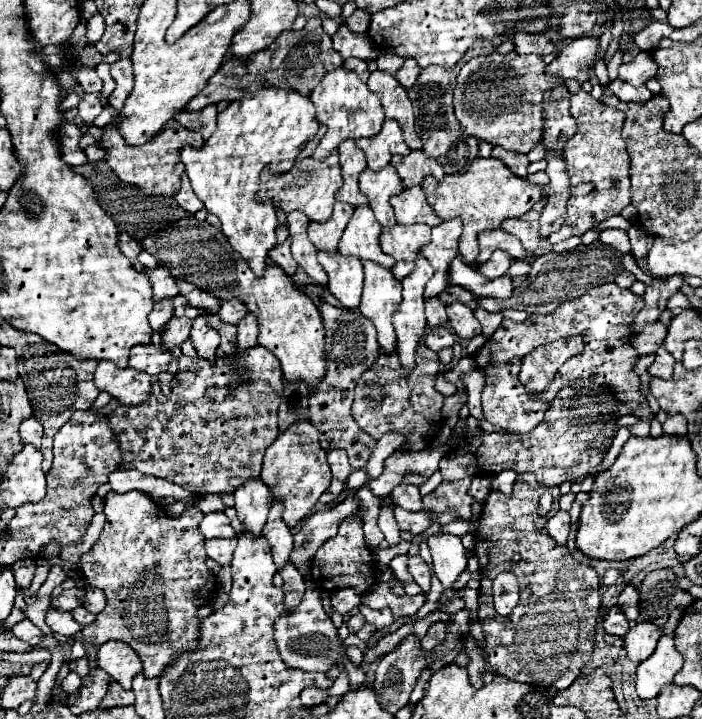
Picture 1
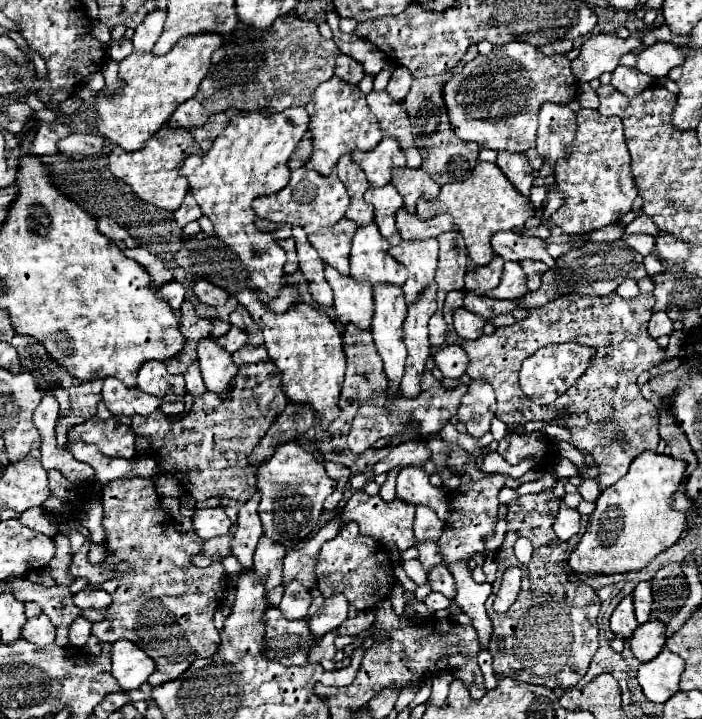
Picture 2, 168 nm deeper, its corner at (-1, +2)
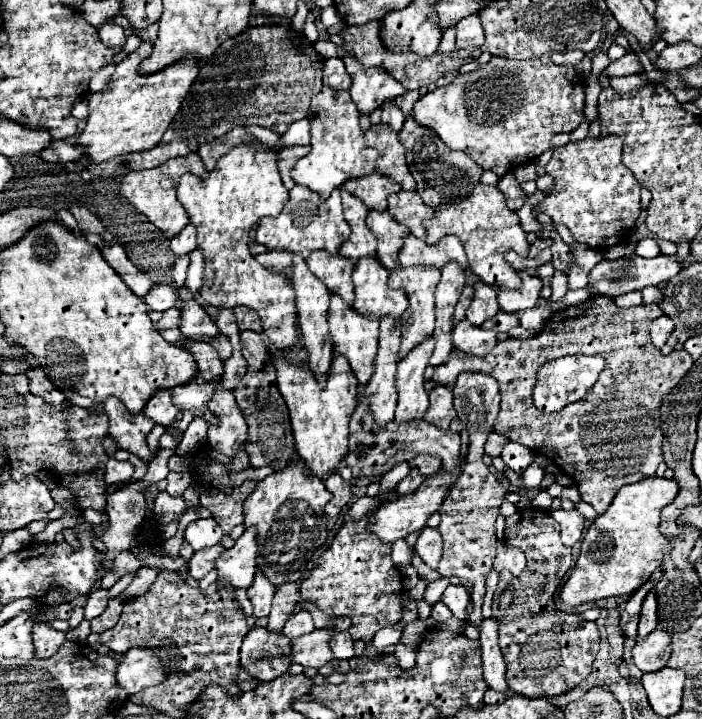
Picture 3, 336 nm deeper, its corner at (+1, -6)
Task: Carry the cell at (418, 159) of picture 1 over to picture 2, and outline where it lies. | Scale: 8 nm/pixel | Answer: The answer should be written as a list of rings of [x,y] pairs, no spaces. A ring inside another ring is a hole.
[[[394,169],[390,183],[404,197],[404,207],[408,213],[416,213],[416,203],[420,197],[430,201],[440,193],[440,185],[434,183],[424,169]]]

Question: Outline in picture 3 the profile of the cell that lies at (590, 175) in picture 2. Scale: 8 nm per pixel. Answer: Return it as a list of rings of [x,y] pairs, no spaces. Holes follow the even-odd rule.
[[[618,135],[584,137],[582,141],[554,147],[552,159],[546,165],[546,173],[554,177],[554,191],[536,205],[548,213],[554,223],[562,223],[570,229],[574,241],[590,247],[618,245],[624,235],[634,227],[640,215],[640,185],[626,165],[620,161],[622,141]]]

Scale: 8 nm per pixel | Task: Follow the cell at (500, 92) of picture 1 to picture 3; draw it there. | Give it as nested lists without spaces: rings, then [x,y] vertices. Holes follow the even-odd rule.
[[[548,55],[528,61],[492,57],[486,65],[478,65],[478,69],[458,75],[452,83],[428,91],[418,99],[412,115],[420,125],[432,127],[450,149],[474,155],[474,161],[482,165],[482,169],[490,169],[502,177],[514,167],[534,161],[540,153],[544,153],[550,147],[550,139],[554,133],[574,131],[582,123],[584,81],[574,67],[554,65]]]

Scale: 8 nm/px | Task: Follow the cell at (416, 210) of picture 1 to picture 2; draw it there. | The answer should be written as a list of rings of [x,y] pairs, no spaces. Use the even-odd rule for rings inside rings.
[[[400,209],[400,213],[396,215],[396,225],[400,237],[406,241],[436,239],[440,233],[448,233],[454,229],[454,221],[448,215],[436,215],[430,221],[420,221],[418,215],[410,215],[406,209]]]

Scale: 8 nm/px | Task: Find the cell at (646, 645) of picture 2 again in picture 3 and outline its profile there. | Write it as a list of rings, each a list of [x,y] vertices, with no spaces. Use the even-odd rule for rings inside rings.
[[[654,629],[646,639],[634,645],[632,659],[644,673],[658,671],[670,657],[670,635],[664,629]]]

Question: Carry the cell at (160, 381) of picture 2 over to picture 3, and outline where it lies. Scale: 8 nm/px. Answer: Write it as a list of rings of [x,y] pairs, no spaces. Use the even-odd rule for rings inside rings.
[[[158,389],[150,401],[146,403],[146,407],[142,409],[146,417],[152,417],[156,423],[160,425],[170,425],[170,427],[178,427],[182,431],[186,431],[188,423],[192,421],[192,413],[178,409],[172,401],[170,401],[170,391],[166,389]]]

